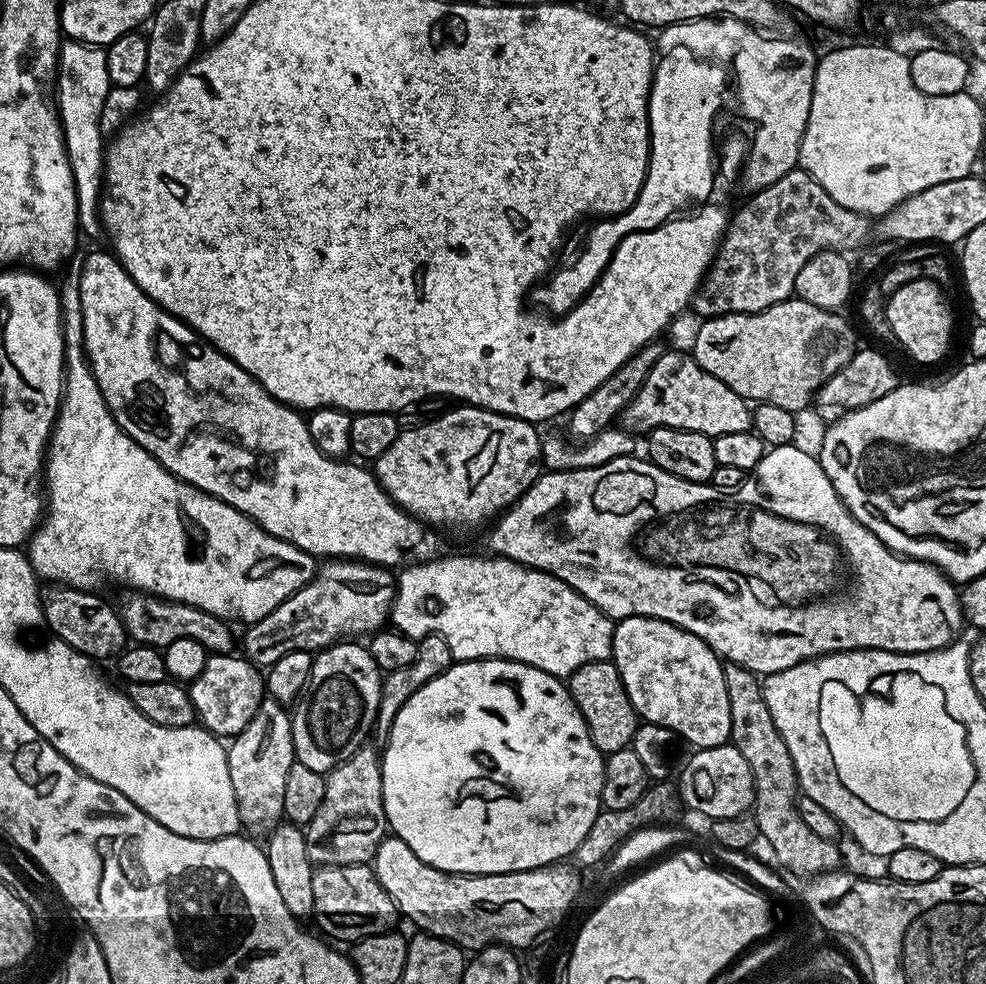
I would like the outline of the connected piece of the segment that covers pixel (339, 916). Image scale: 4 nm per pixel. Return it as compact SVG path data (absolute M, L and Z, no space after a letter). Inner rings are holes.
M326 864L317 867L314 871L312 916L325 937L347 942L389 931L395 925L392 923L398 920L390 894L382 890L382 882L378 882L368 864Z

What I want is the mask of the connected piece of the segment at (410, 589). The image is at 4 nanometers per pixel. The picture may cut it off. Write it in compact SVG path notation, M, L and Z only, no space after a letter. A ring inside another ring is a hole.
M444 554L434 560L422 560L401 567L394 580L396 597L392 600L392 611L390 613L391 623L396 631L406 634L415 641L421 640L423 636L441 636L446 638L446 646L450 646L450 654L453 661L456 662L461 660L513 660L514 662L522 662L526 666L534 666L538 670L546 670L546 674L561 678L573 676L579 668L586 666L590 662L607 660L611 657L613 621L609 620L606 614L602 614L602 610L598 610L598 606L594 606L589 600L582 598L582 594L578 594L578 590L566 586L566 582L554 578L548 572L527 568L524 564L508 560L504 556L495 554L483 555L447 556L447 554Z

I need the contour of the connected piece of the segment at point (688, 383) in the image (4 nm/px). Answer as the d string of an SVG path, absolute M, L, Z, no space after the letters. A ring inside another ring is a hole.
M665 350L658 358L658 362L654 362L654 366L648 371L646 382L642 382L642 390L638 390L638 394L625 406L622 424L633 434L647 434L655 428L681 428L715 438L722 434L753 431L752 408L749 401L734 394L734 390L730 390L726 382L718 382L714 374L706 374L702 366L698 366L698 362L687 351L672 352L672 350Z

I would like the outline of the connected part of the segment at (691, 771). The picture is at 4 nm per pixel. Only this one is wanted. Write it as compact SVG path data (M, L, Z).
M730 742L713 748L702 748L691 754L693 756L685 764L683 761L678 772L678 796L683 807L685 804L698 815L708 816L709 821L745 815L752 808L754 798L754 778L750 774L750 766L746 766L746 758L742 758L742 754L738 754Z

